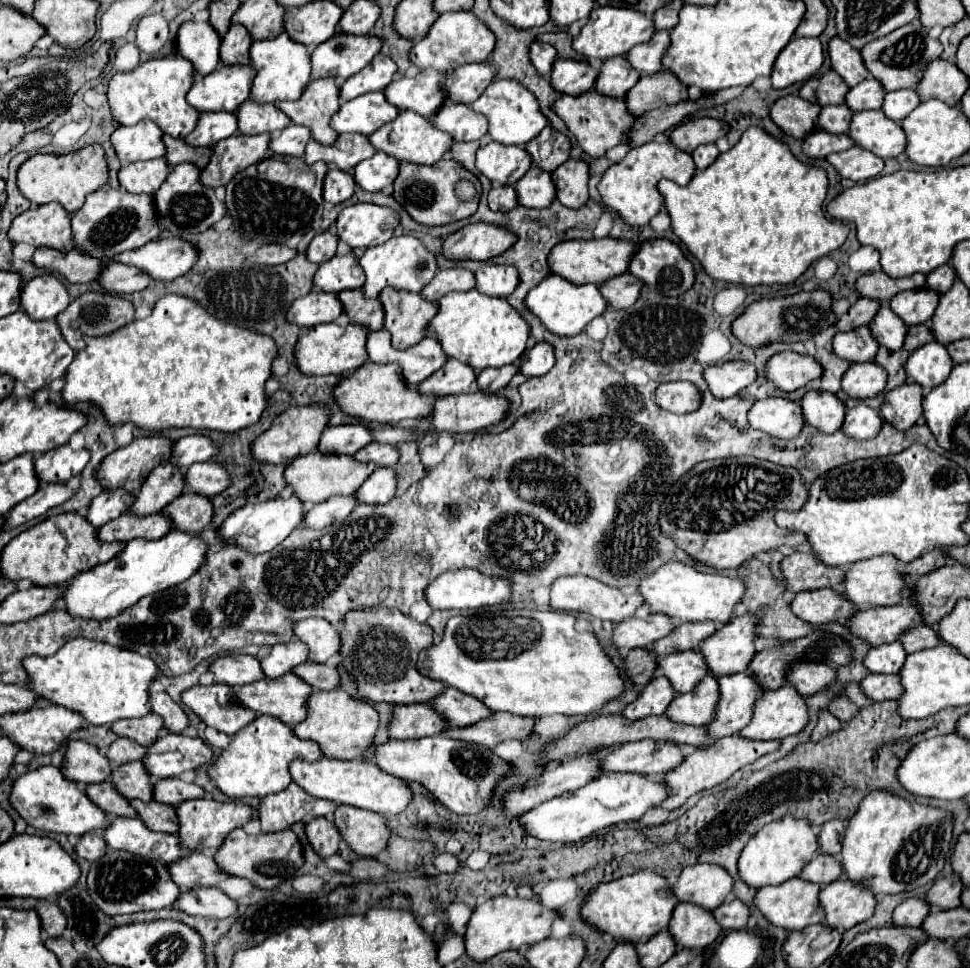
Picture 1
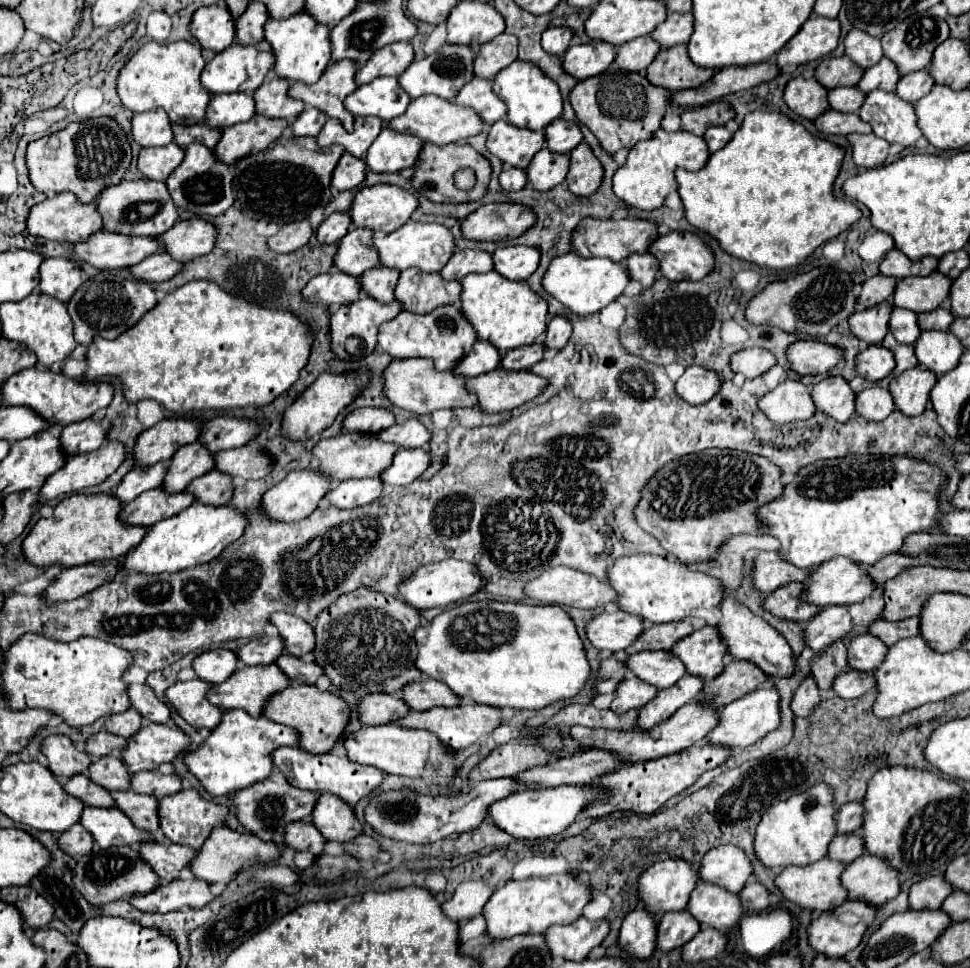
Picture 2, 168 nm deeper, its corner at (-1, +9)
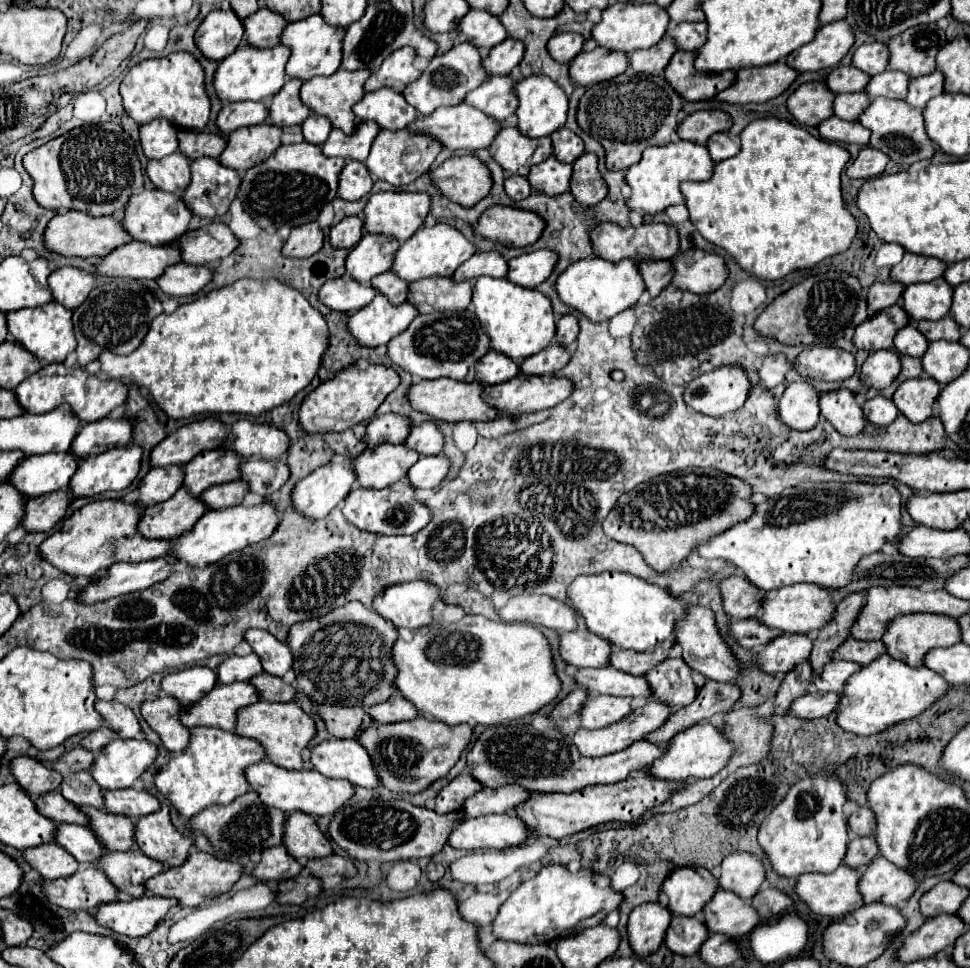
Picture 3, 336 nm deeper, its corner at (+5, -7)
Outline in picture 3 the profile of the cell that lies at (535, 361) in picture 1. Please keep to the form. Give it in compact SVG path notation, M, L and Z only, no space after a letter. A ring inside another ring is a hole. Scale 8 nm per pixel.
M566 314L560 318L558 322L558 332L556 332L556 342L558 344L568 344L568 348L572 346L572 342L578 336L578 318L574 314Z

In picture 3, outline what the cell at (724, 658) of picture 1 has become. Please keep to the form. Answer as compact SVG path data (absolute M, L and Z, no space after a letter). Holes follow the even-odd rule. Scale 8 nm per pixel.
M668 658L656 668L644 674L652 698L674 708L684 708L696 698L696 684L692 682L692 670L682 662L682 658Z

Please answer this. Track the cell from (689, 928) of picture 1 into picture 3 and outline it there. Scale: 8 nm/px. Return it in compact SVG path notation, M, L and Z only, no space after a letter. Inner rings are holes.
M718 890L704 908L704 922L712 934L722 932L732 940L752 932L760 924L758 910L730 890Z

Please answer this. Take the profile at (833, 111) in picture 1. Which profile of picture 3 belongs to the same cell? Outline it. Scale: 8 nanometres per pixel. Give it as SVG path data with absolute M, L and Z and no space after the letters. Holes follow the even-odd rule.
M864 92L856 94L838 94L834 100L834 114L844 120L858 120L860 114L868 108L870 96Z

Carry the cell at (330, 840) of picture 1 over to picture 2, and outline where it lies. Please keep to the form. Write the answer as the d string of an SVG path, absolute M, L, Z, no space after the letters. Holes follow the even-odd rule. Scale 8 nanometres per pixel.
M312 822L288 824L284 840L288 846L292 846L296 850L310 850L316 856L320 856L326 846L326 840L322 838L322 834L318 832L318 828Z

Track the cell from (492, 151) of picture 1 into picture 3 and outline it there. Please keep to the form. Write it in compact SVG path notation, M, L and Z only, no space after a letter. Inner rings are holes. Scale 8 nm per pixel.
M502 128L490 146L492 158L508 172L528 176L534 164L544 162L552 154L550 138L530 138L518 128Z

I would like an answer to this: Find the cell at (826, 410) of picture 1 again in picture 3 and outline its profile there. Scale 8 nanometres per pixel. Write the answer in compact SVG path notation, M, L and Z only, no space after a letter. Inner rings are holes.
M838 388L820 396L822 416L834 424L834 428L844 436L856 436L864 430L864 410L856 402L856 396L848 388Z

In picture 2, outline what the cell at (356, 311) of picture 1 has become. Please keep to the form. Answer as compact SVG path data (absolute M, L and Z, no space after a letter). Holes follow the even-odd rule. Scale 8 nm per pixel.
M370 268L360 276L360 286L370 298L390 304L394 300L394 284L398 282L398 274L398 270L390 268Z

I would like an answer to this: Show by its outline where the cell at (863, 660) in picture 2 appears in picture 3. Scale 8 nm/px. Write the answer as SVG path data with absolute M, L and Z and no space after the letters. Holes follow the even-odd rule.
M834 660L830 664L824 664L822 672L812 678L810 682L814 684L814 688L818 692L836 692L840 694L840 688L844 686L844 680L848 680L848 676L852 676L852 672L860 670L858 664L852 662L844 662L844 660Z

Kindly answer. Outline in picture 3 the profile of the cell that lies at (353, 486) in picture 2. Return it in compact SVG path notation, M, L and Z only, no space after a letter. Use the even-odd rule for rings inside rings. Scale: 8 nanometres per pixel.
M400 480L382 490L358 486L346 496L342 512L356 528L376 534L416 534L432 522L432 510L414 498L414 486L406 480Z

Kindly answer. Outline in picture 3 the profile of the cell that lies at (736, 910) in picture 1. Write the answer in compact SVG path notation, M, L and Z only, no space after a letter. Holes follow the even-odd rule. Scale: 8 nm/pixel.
M766 886L752 898L752 904L756 904L756 910L766 920L766 918L782 914L786 908L790 908L794 904L794 900L790 896L786 896L784 892Z

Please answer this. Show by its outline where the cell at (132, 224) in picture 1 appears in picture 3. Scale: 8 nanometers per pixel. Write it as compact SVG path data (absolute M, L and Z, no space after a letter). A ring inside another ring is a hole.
M144 190L142 194L134 194L130 198L122 224L134 240L160 246L160 244L170 244L178 240L184 232L188 232L190 220L192 220L192 212L178 196L162 190Z

